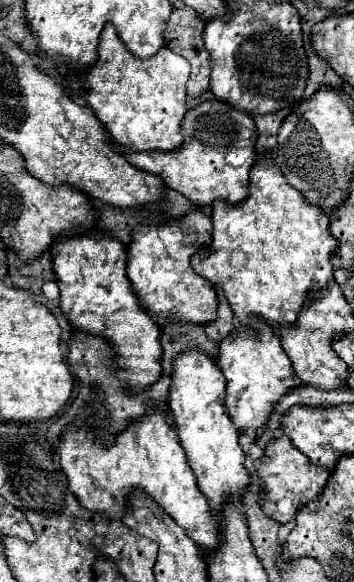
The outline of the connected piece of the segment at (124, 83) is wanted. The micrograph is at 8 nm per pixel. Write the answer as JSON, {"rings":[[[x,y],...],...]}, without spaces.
{"rings":[[[111,23],[103,27],[97,55],[97,61],[87,69],[63,69],[65,75],[57,79],[65,91],[85,99],[107,133],[131,151],[177,149],[183,143],[181,119],[187,111],[187,59],[169,47],[161,47],[161,51],[149,59],[139,59],[125,47]]]}

